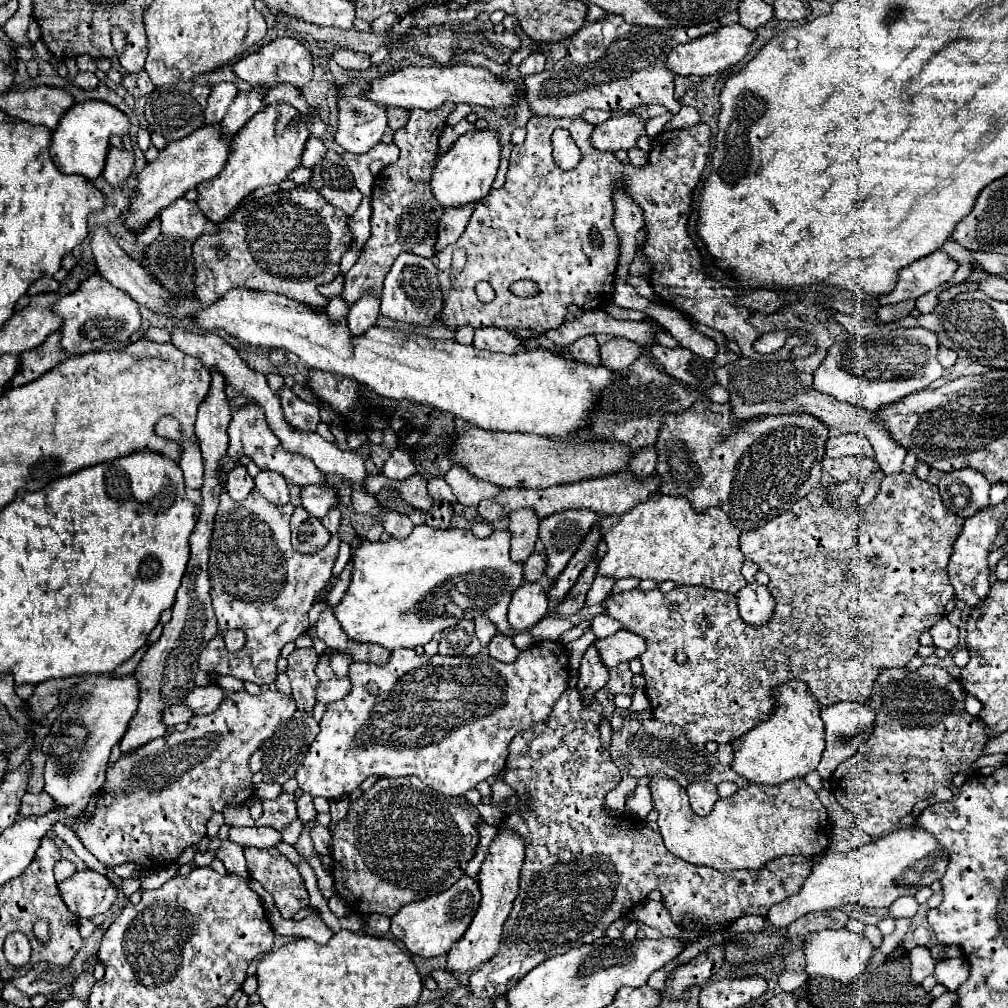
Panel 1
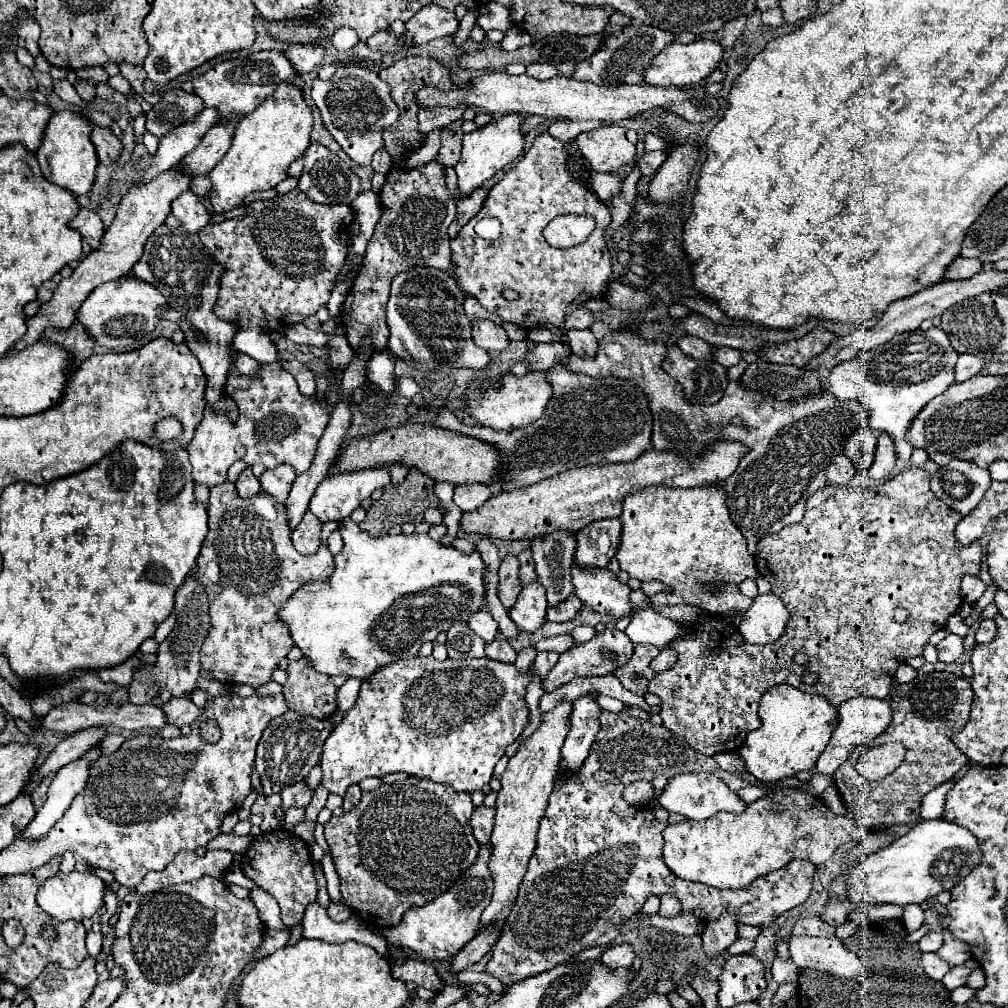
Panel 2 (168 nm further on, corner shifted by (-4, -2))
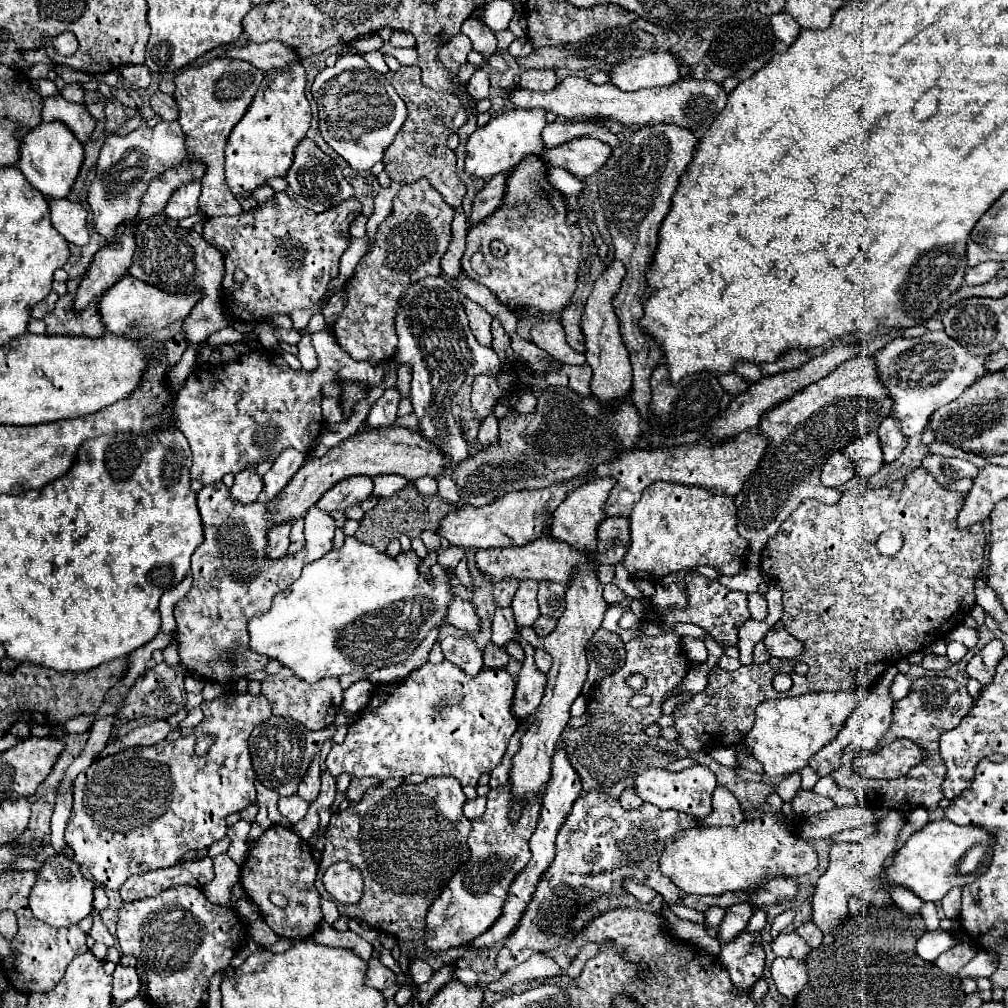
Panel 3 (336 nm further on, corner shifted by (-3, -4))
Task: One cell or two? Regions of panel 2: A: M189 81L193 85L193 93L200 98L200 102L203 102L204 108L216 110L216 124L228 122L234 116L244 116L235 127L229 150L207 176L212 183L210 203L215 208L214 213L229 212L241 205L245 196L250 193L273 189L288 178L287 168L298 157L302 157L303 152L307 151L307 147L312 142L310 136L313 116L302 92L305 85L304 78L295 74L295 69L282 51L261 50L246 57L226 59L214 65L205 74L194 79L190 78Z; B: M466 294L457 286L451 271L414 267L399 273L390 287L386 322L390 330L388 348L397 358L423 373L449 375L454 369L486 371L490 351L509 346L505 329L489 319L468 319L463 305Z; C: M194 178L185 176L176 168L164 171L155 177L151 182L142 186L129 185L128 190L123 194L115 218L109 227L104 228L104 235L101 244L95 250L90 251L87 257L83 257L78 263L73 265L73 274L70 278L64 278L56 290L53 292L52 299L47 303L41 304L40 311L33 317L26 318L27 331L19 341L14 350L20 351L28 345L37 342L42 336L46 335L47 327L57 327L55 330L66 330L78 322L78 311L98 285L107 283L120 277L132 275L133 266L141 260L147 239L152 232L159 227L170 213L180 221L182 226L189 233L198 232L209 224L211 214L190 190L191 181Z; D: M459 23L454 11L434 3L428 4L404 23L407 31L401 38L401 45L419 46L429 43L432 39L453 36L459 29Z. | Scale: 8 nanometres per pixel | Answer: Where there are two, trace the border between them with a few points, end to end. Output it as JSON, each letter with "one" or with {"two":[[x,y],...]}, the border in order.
{"A":{"two":[[302,87],[291,80],[283,80],[271,94],[244,116]]},"B":{"two":[[470,320],[471,338],[478,346],[481,346],[488,352]]},"C":{"two":[[189,190],[184,190],[170,204],[171,212]]},"D":"one"}

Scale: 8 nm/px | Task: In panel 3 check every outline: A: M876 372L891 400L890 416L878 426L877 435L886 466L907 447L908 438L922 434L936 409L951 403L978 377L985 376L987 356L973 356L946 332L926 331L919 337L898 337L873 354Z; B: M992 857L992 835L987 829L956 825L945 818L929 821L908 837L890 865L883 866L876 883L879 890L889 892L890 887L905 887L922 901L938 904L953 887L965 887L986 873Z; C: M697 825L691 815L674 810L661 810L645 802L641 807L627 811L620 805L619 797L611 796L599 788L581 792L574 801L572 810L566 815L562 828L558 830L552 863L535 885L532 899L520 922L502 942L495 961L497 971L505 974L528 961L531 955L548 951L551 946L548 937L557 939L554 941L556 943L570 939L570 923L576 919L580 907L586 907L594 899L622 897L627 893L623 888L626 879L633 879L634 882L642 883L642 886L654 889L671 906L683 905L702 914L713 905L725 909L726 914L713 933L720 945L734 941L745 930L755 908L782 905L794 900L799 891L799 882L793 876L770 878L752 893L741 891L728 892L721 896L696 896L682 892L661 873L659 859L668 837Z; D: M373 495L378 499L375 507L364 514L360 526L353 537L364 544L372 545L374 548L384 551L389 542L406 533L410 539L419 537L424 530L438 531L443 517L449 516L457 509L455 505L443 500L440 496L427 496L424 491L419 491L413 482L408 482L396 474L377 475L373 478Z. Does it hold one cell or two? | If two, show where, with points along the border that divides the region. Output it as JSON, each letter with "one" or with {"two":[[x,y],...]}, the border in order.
{"A":{"two":[[890,416],[897,420],[899,430],[907,438]]},"B":"one","C":{"two":[[754,908],[748,903],[738,902],[725,909]]},"D":{"two":[[408,482],[389,496],[379,498]]}}

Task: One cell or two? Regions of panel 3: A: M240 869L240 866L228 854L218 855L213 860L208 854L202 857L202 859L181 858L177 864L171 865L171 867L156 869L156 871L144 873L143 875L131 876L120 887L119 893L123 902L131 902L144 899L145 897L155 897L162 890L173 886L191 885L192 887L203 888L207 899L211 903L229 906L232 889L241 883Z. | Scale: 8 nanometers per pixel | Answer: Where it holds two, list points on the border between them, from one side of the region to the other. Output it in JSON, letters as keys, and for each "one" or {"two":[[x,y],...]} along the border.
{"A":{"two":[[213,860],[213,879],[203,888]]}}

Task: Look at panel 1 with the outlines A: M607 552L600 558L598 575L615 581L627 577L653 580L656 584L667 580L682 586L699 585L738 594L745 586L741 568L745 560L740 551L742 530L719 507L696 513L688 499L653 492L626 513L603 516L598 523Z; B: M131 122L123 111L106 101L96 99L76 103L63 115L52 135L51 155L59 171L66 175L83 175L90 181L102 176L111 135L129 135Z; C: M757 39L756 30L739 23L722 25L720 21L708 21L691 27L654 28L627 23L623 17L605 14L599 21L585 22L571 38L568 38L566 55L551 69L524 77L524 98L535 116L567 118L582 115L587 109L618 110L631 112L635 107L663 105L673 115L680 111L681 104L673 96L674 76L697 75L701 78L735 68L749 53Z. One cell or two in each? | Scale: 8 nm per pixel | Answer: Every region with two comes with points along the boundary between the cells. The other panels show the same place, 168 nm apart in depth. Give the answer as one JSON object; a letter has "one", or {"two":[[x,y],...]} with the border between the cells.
{"A":"one","B":"one","C":{"two":[[722,25],[707,34],[683,44],[678,44],[666,56],[666,65],[676,74]]}}

